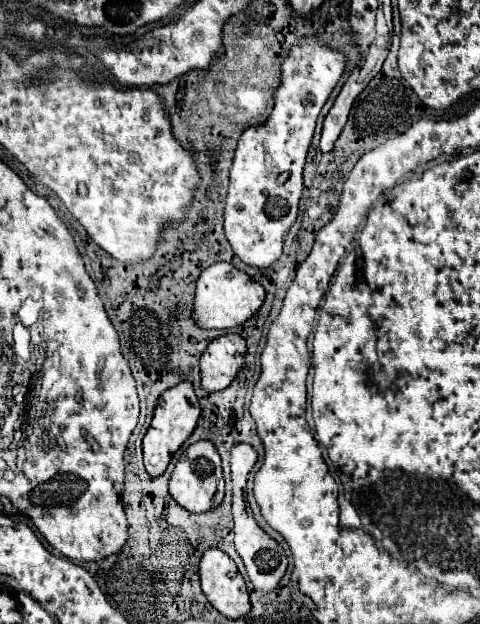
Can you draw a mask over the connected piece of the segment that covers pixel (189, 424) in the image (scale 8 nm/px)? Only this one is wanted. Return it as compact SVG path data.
M182 381L180 385L176 385L176 387L162 393L162 397L160 397L160 401L156 405L150 429L146 431L144 441L142 441L144 467L152 477L158 477L158 475L162 475L166 471L166 467L170 463L170 457L190 437L190 433L194 431L198 419L200 419L200 405L198 405L198 399L194 395L194 389L192 389L190 381Z

